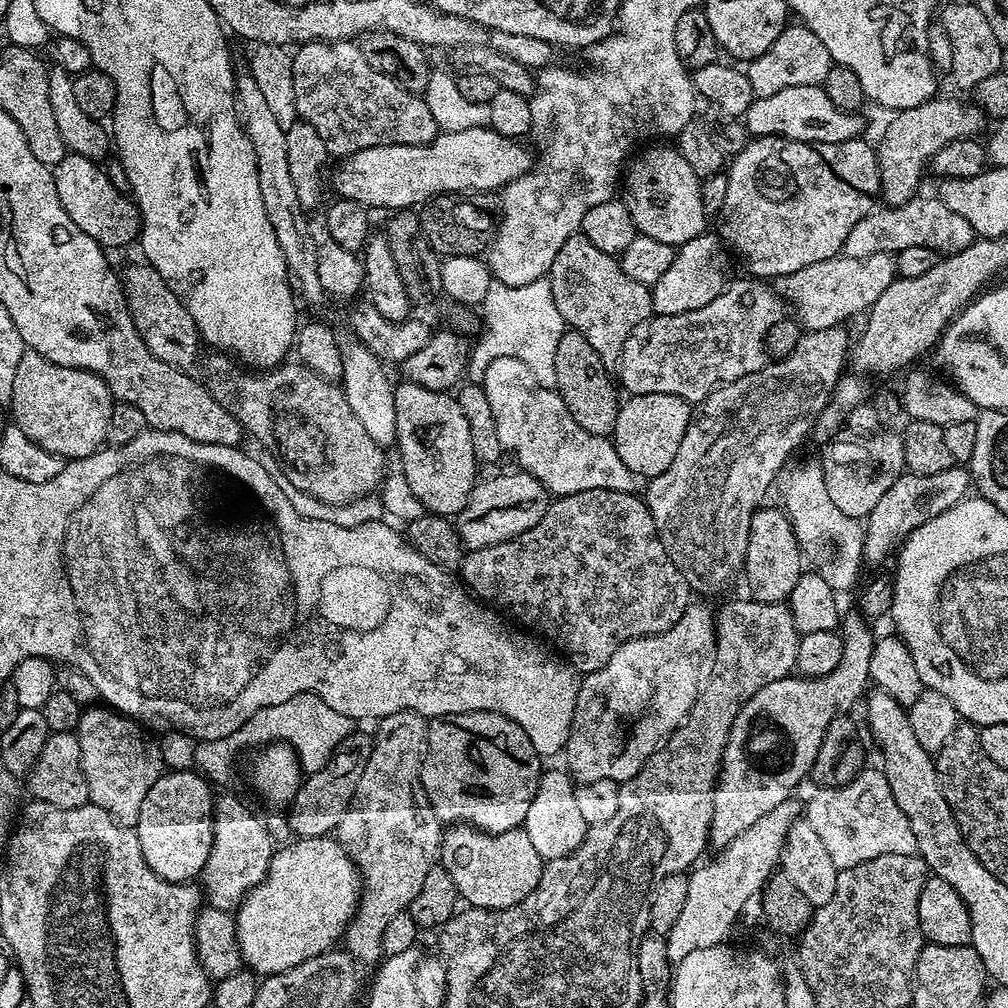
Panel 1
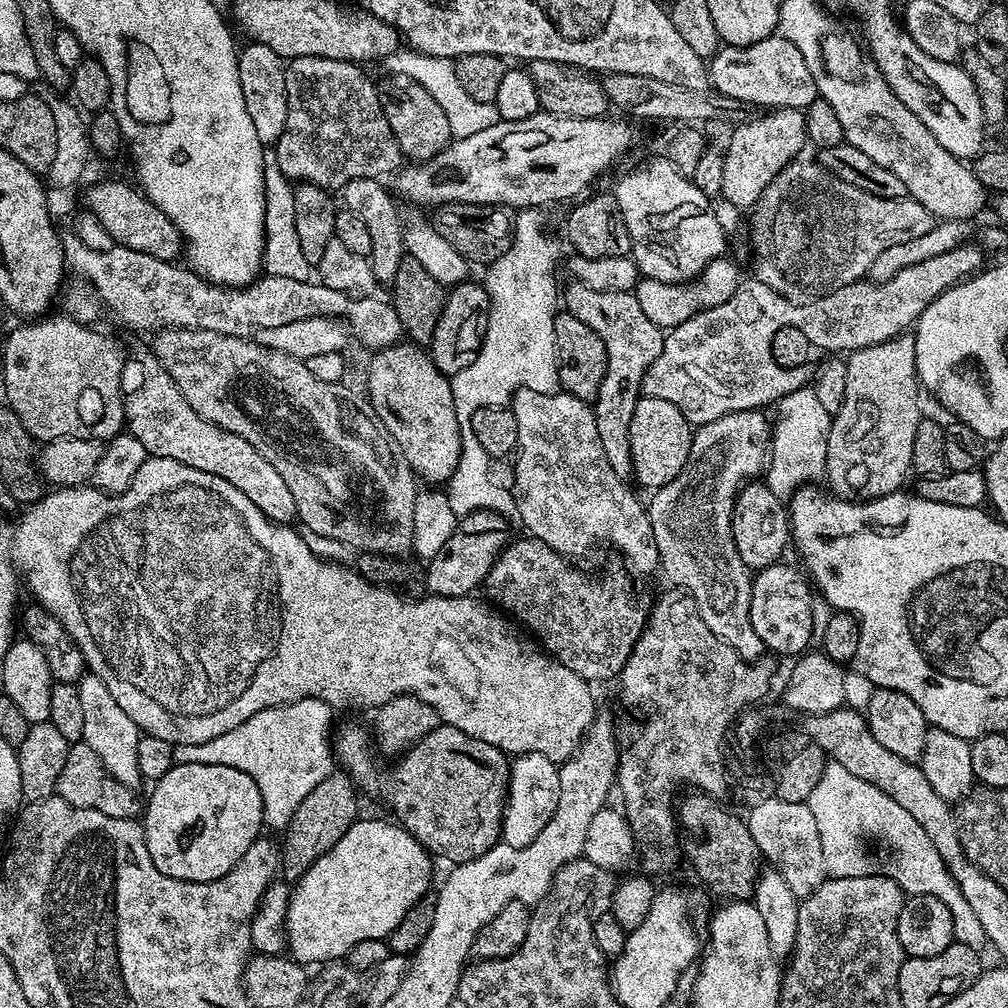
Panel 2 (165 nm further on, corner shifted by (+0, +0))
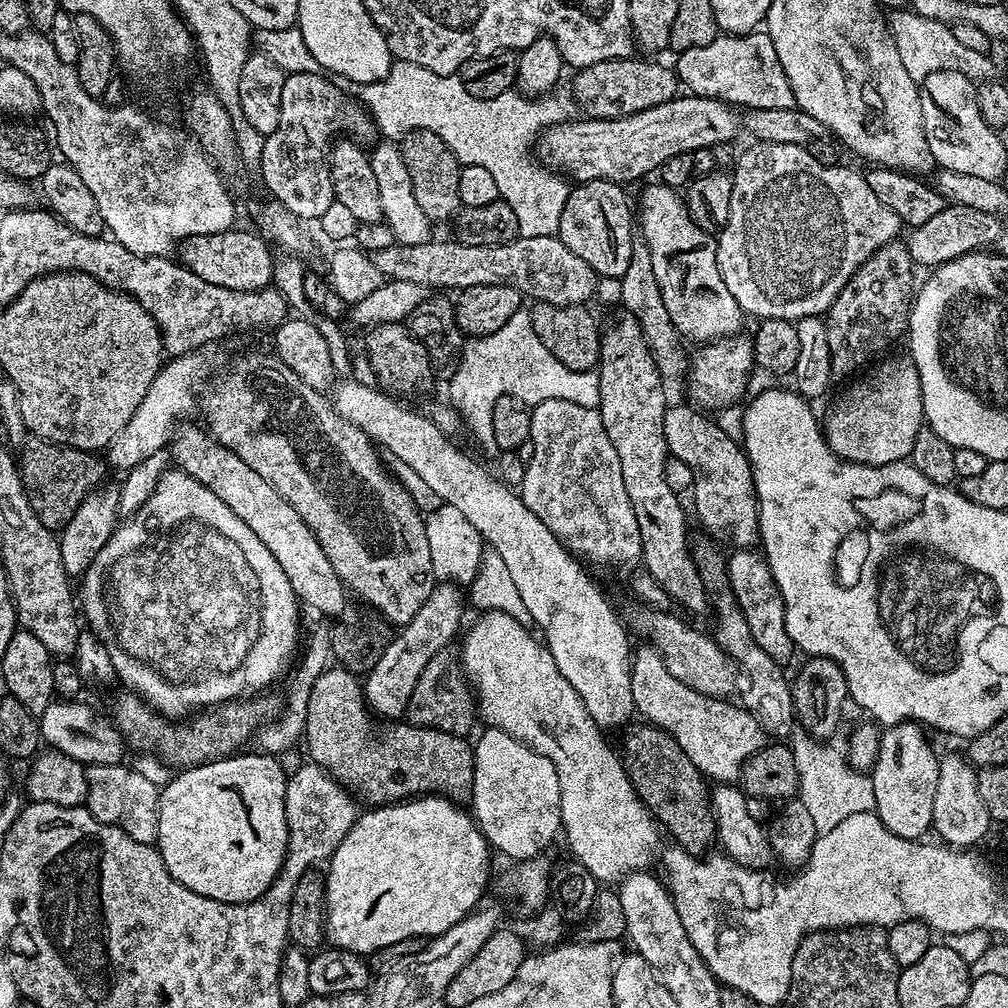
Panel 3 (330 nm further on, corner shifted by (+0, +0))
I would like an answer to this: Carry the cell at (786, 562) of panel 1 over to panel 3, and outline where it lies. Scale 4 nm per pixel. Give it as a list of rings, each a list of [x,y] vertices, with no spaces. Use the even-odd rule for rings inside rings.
[[[673,403],[664,411],[664,437],[671,459],[681,460],[686,462],[686,466],[690,466],[694,493],[696,492],[696,512],[700,515],[700,524],[709,532],[705,533],[717,545],[729,544],[729,549],[732,550],[752,548],[760,539],[760,507],[756,501],[754,478],[748,456],[739,443],[726,436],[725,431],[711,415],[705,414],[691,403],[683,403]]]

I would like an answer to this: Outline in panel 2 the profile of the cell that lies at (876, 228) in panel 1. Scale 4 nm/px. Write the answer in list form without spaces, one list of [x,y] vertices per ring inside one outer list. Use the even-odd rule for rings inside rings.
[[[797,158],[766,186],[756,207],[751,209],[752,248],[756,251],[755,279],[770,290],[799,301],[801,298],[815,298],[826,292],[836,292],[842,286],[863,281],[870,266],[882,250],[898,246],[898,242],[910,242],[921,234],[930,234],[934,218],[926,206],[917,200],[905,198],[878,198],[866,190],[858,190],[850,182],[838,178],[815,159]]]

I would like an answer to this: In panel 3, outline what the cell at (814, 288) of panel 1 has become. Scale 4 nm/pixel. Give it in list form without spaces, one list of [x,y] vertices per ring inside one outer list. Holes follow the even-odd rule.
[[[948,204],[930,222],[911,229],[906,236],[906,243],[910,250],[913,265],[925,264],[928,270],[938,264],[945,264],[967,252],[979,252],[993,247],[1002,227],[1001,217],[985,214],[982,210],[974,210],[970,206]]]

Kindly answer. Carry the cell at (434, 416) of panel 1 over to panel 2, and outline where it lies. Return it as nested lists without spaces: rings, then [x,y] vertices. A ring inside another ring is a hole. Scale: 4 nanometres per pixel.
[[[411,342],[392,344],[388,348],[373,351],[371,356],[372,361],[368,364],[367,401],[371,411],[413,473],[421,481],[429,480],[432,483],[429,485],[443,485],[454,474],[460,457],[460,419],[454,406],[451,379],[442,370],[438,370],[438,366],[434,366],[432,357],[423,347]]]

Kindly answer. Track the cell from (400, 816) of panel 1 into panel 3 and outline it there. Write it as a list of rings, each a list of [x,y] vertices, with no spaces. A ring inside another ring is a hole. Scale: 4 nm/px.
[[[444,654],[436,656],[422,671],[418,686],[414,686],[414,694],[410,694],[406,716],[411,723],[421,728],[431,727],[455,736],[467,737],[472,723],[477,723],[478,708],[461,665],[455,659],[447,660],[446,657]]]

